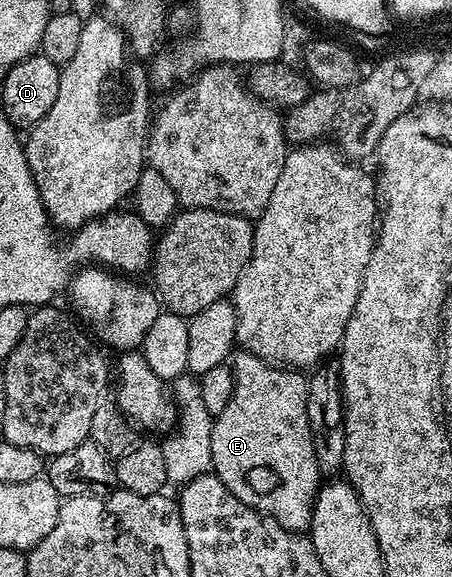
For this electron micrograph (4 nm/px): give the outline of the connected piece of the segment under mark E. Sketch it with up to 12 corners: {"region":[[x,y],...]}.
{"region":[[245,349],[213,474],[309,532],[320,472],[307,376]]}

